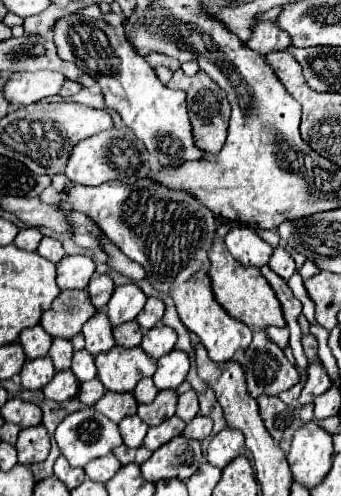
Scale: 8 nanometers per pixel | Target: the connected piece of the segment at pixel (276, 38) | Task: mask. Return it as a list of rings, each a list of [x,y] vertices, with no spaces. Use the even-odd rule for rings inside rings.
[[[260,20],[256,22],[254,34],[246,46],[260,54],[268,54],[272,50],[286,50],[288,44],[290,38],[284,34],[284,30],[280,30],[280,26],[276,26],[276,20]]]

